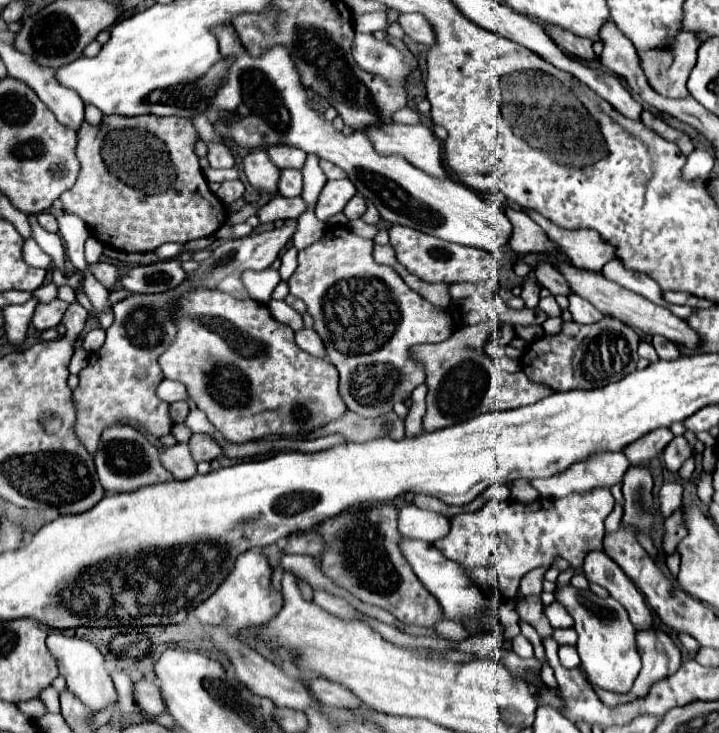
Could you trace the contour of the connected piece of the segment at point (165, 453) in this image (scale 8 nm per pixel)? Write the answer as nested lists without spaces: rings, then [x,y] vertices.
[[[178,443],[172,447],[166,447],[160,451],[162,465],[174,475],[174,479],[184,481],[196,475],[196,461],[190,455],[190,449],[186,443]]]

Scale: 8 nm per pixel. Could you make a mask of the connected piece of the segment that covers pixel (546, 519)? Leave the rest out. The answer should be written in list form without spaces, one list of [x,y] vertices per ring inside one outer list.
[[[596,489],[590,495],[568,495],[564,499],[536,499],[534,503],[488,501],[474,513],[460,513],[450,519],[450,533],[434,543],[438,551],[458,561],[472,581],[500,599],[514,599],[526,573],[538,567],[552,567],[558,557],[566,559],[576,571],[582,569],[586,553],[602,549],[604,519],[614,507],[608,489]]]

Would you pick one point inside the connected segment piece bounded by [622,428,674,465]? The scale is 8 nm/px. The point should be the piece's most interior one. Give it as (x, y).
(652, 444)

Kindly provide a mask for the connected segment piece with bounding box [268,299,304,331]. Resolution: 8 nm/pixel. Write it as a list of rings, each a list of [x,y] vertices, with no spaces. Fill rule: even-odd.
[[[272,299],[272,301],[268,303],[268,307],[270,307],[274,319],[290,325],[294,331],[300,331],[300,329],[304,327],[302,315],[298,315],[298,313],[296,313],[292,307],[288,307],[284,301],[274,301],[274,299]]]

